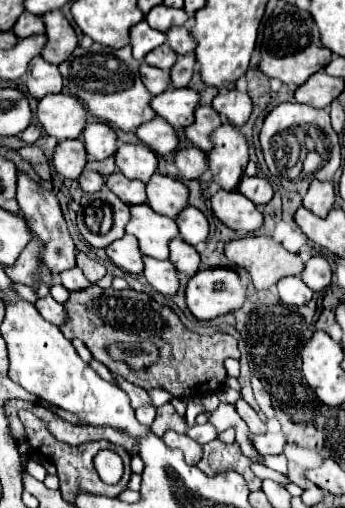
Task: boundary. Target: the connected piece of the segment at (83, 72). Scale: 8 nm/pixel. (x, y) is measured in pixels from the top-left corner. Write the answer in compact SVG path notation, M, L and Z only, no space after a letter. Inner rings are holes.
M93 44L89 50L77 48L63 64L59 64L65 92L77 96L93 116L105 120L105 124L119 130L135 130L137 126L155 118L155 112L149 106L151 94L139 78L139 62L131 56L131 48L107 48Z

